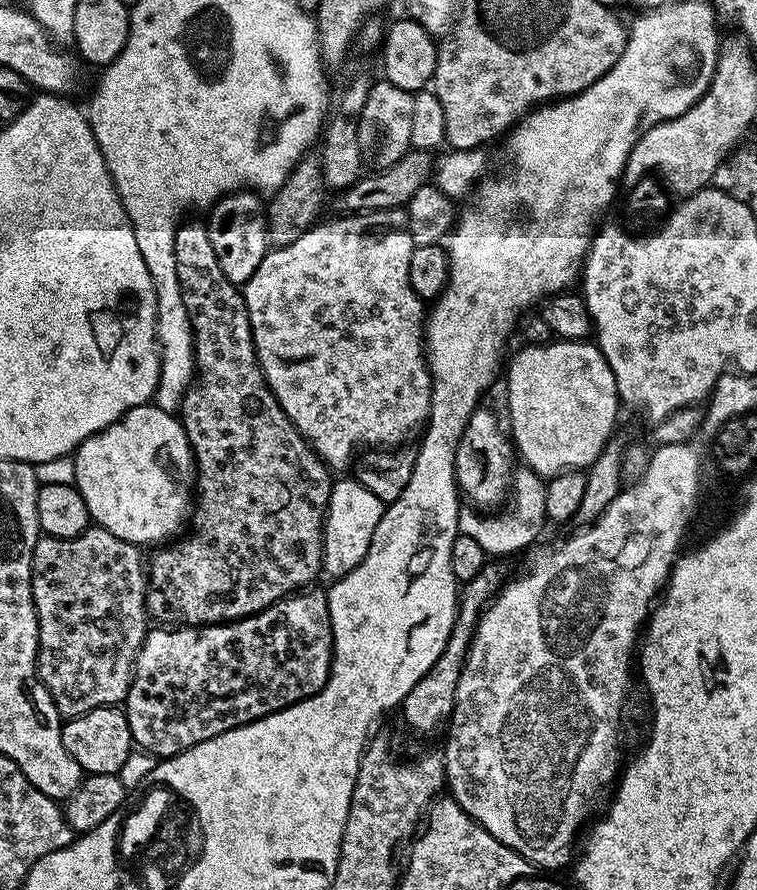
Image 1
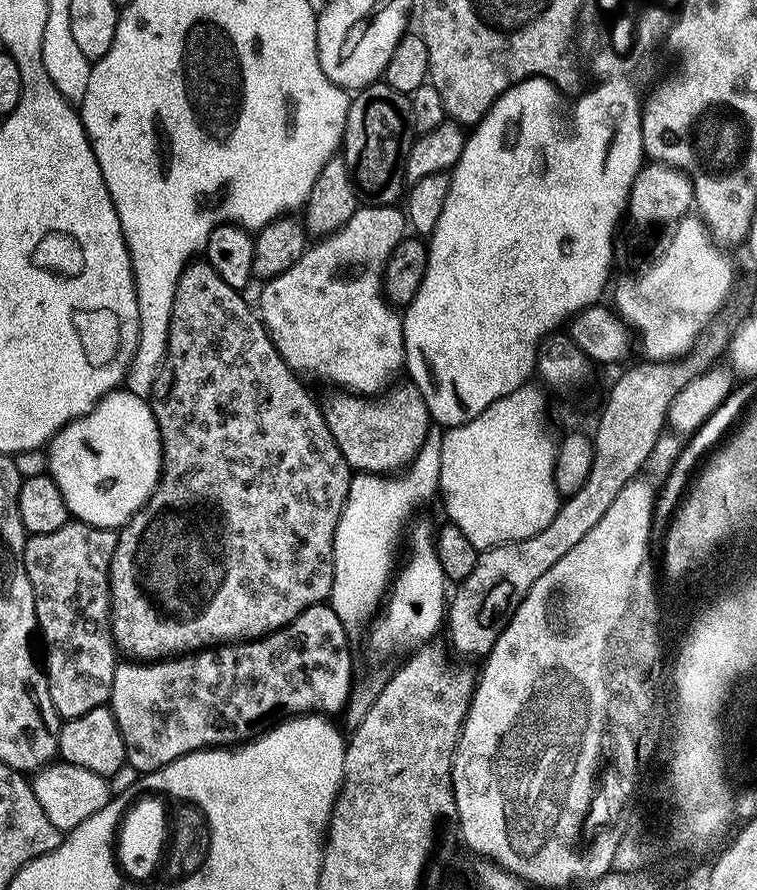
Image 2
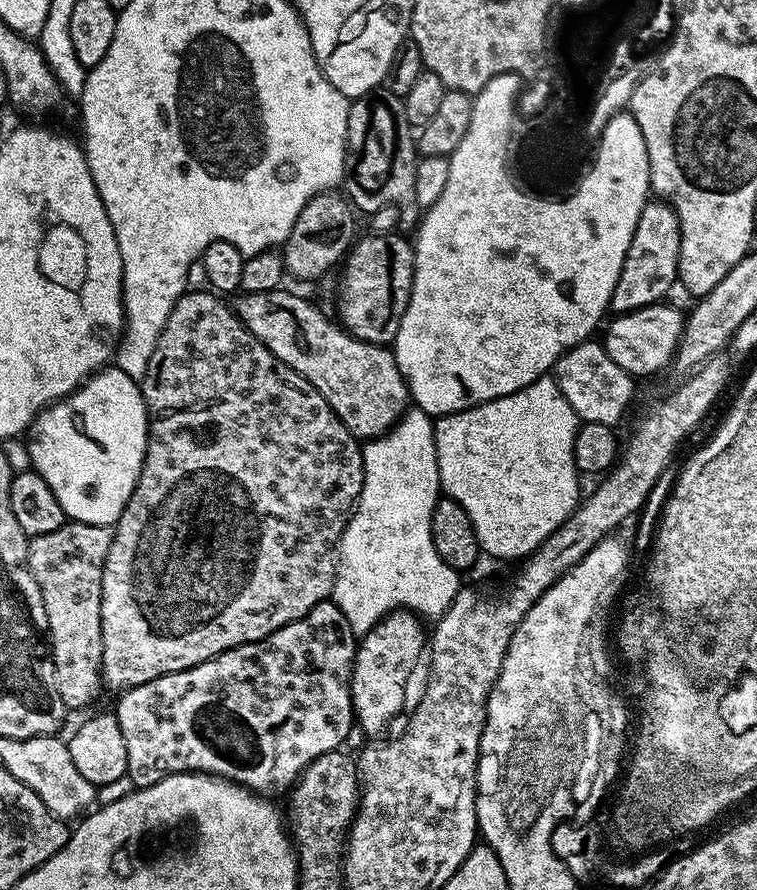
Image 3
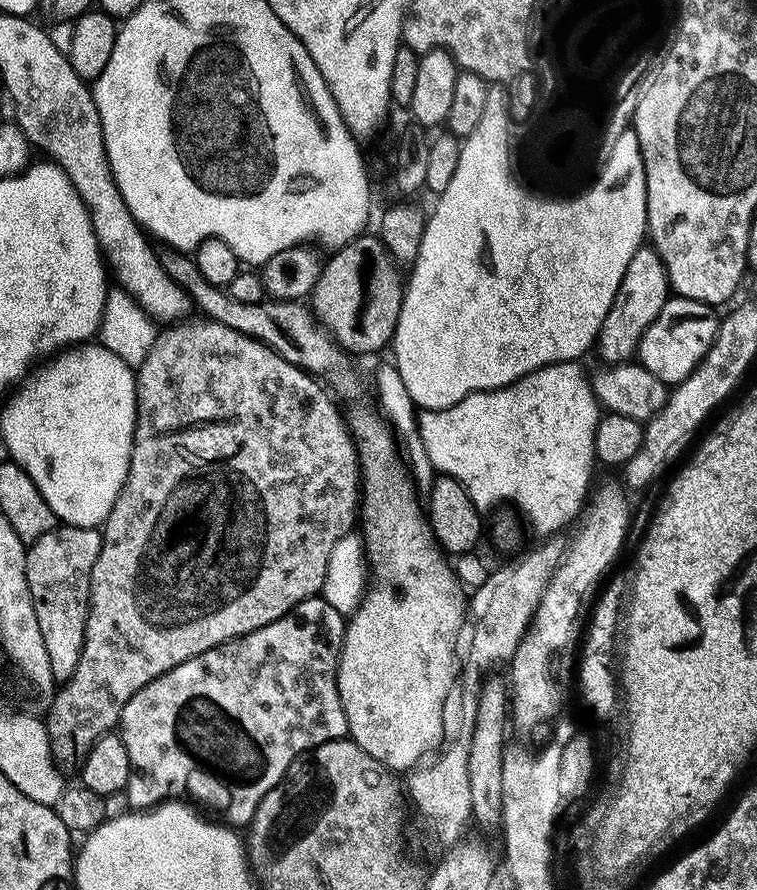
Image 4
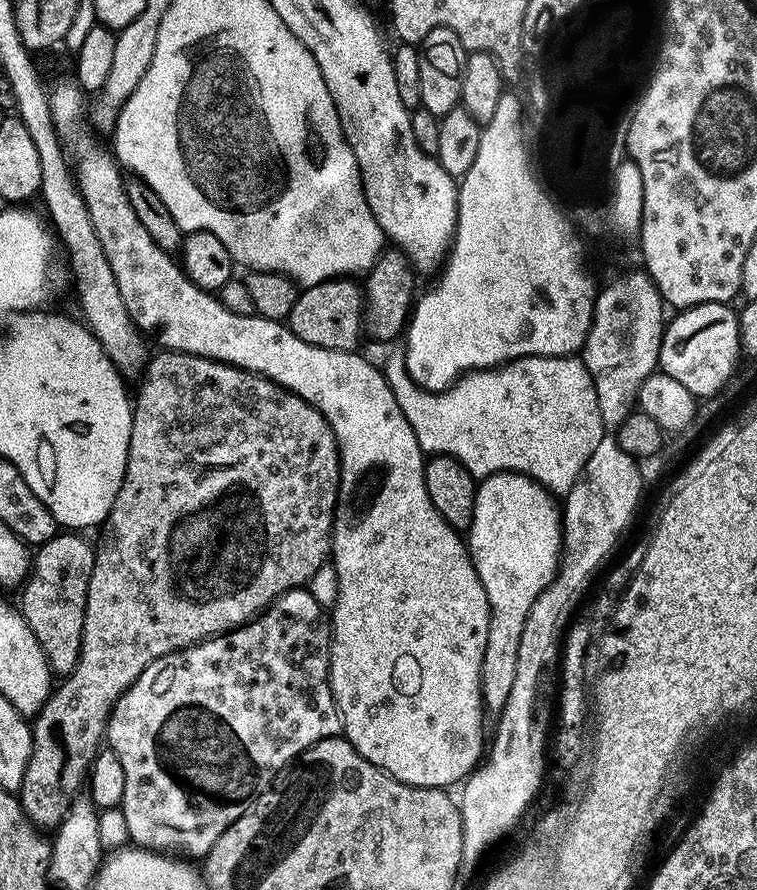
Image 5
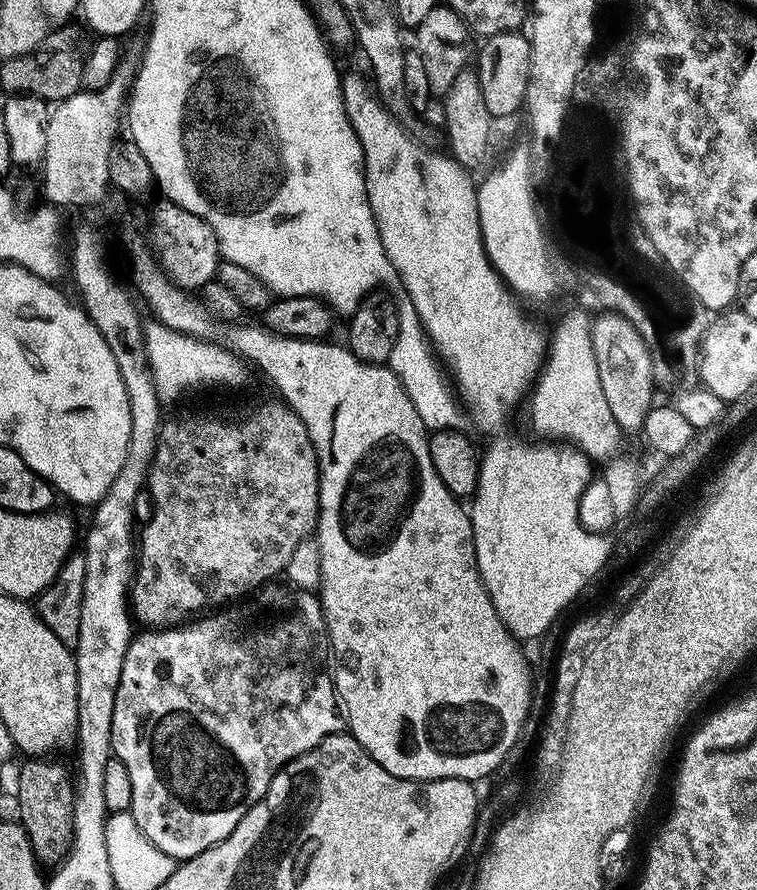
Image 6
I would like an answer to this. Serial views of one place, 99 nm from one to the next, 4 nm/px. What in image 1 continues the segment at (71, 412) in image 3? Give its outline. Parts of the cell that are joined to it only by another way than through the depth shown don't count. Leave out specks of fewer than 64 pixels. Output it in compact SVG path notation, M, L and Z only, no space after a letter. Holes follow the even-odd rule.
M152 402L139 404L124 413L109 428L87 436L76 447L74 459L74 486L88 507L89 517L99 527L110 530L110 534L137 546L159 545L181 531L180 523L183 520L185 523L190 512L190 485L194 480L194 461L184 427L173 413L156 407Z

